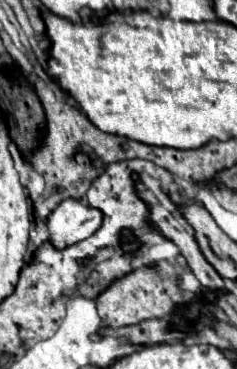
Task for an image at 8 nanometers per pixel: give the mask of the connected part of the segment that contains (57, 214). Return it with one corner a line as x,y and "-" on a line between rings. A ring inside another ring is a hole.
64,199
48,217
50,243
64,249
82,241
102,225
102,217
100,209
84,205
82,199

